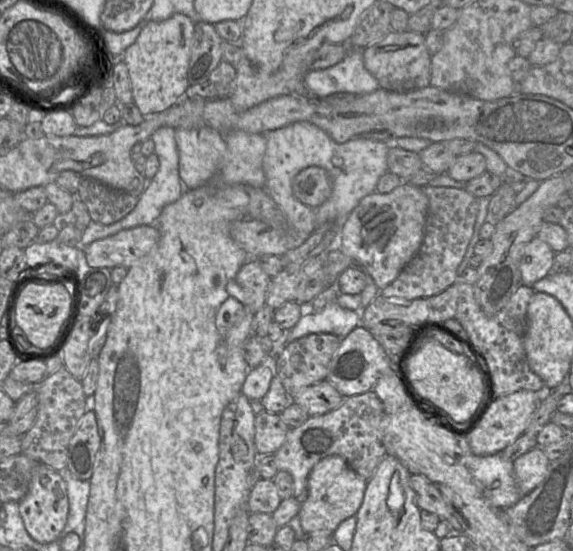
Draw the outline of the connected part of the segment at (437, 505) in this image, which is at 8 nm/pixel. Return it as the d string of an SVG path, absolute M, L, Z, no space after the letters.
M412 474L410 484L416 494L416 503L421 510L434 513L440 521L447 522L452 533L461 533L458 520L437 486L420 474Z

